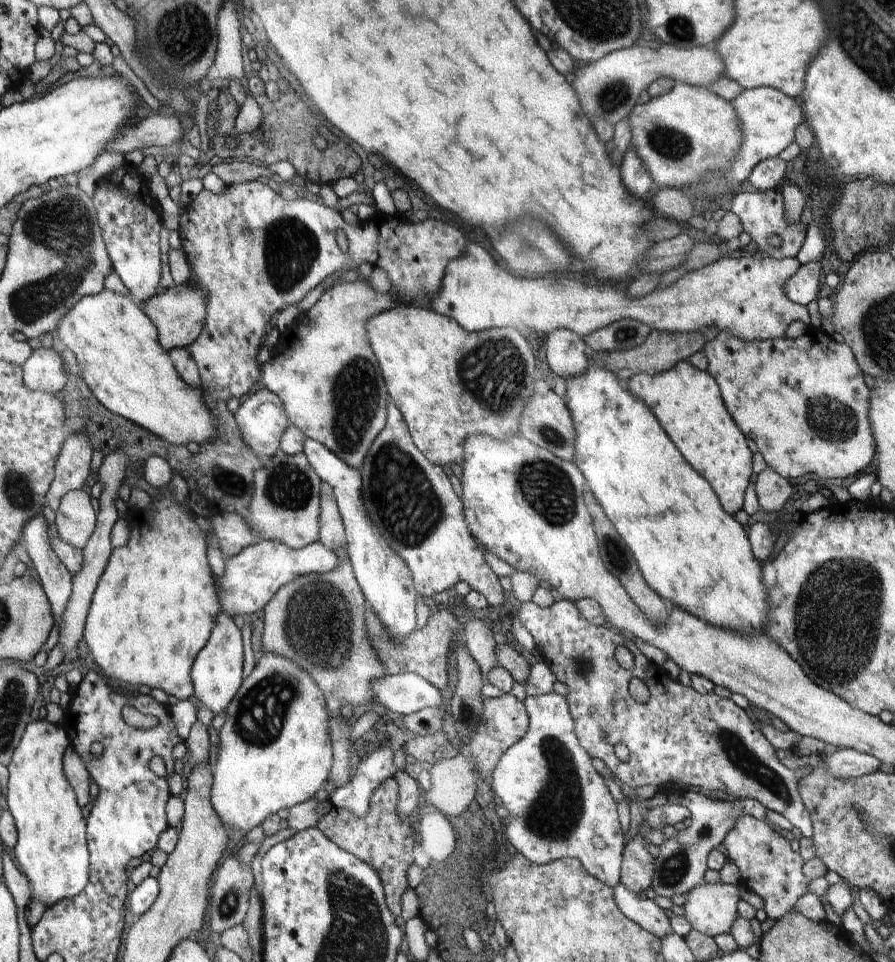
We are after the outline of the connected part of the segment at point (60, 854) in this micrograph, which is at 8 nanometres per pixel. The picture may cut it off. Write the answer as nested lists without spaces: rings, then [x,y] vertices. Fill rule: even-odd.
[[[46,719],[31,720],[7,766],[9,779],[6,802],[18,833],[18,842],[13,848],[12,855],[18,868],[28,877],[32,885],[32,899],[39,900],[46,908],[59,900],[76,896],[84,890],[89,881],[86,823],[74,789],[70,786],[63,769],[63,754],[70,744],[68,733],[63,726],[50,723]]]

